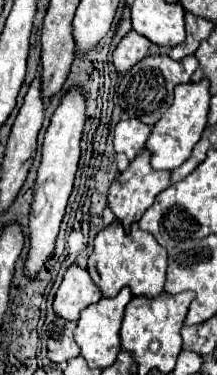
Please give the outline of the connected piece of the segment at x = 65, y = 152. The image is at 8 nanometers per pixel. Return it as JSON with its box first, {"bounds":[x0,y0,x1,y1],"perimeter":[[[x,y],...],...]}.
{"bounds":[23,88,85,280],"perimeter":[[[73,88],[61,100],[43,138],[41,164],[37,168],[37,180],[33,186],[33,202],[31,202],[31,212],[29,212],[29,252],[23,266],[23,272],[29,280],[35,280],[45,260],[55,250],[55,238],[65,214],[65,206],[67,206],[77,164],[79,164],[79,152],[81,152],[79,142],[83,134],[83,124],[85,124],[85,98],[79,88]]]}

